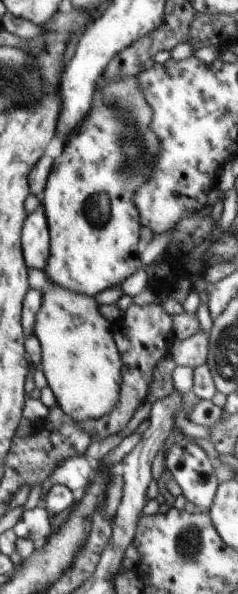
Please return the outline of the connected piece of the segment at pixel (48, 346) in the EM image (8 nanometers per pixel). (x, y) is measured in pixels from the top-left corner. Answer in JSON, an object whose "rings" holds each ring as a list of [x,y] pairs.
{"rings":[[[51,281],[43,287],[43,292],[42,308],[37,314],[37,335],[43,345],[40,369],[45,373],[47,385],[63,411],[78,422],[106,416],[119,403],[124,383],[123,357],[112,330],[113,323],[101,315],[96,296],[85,295]]]}

